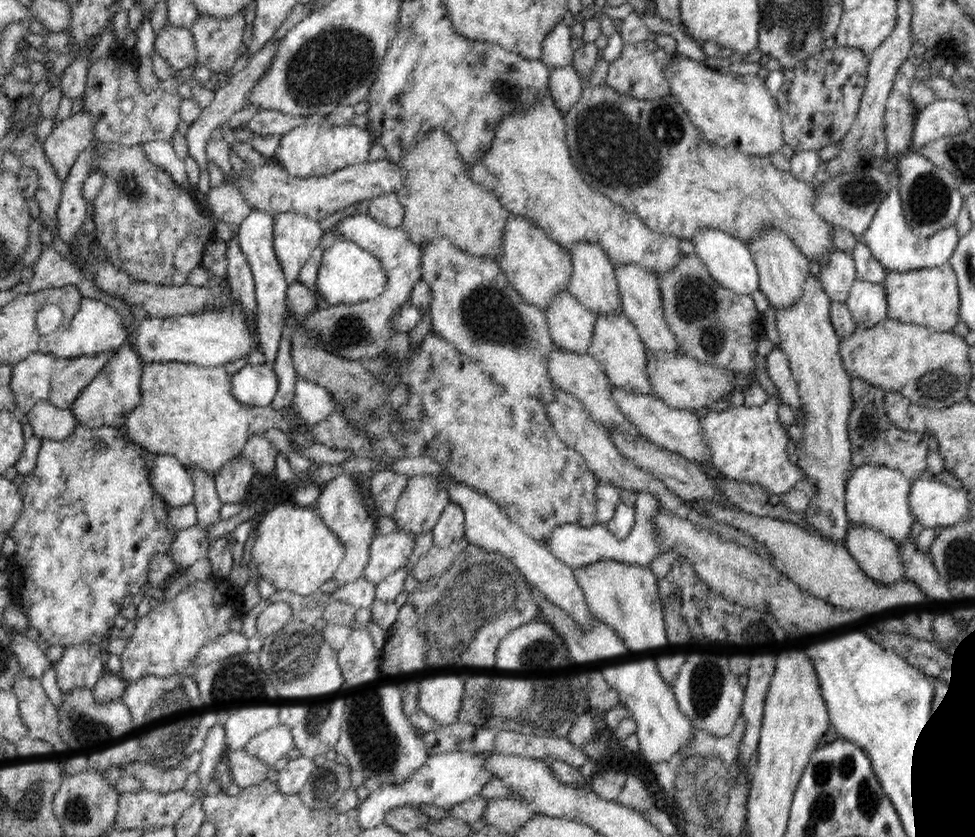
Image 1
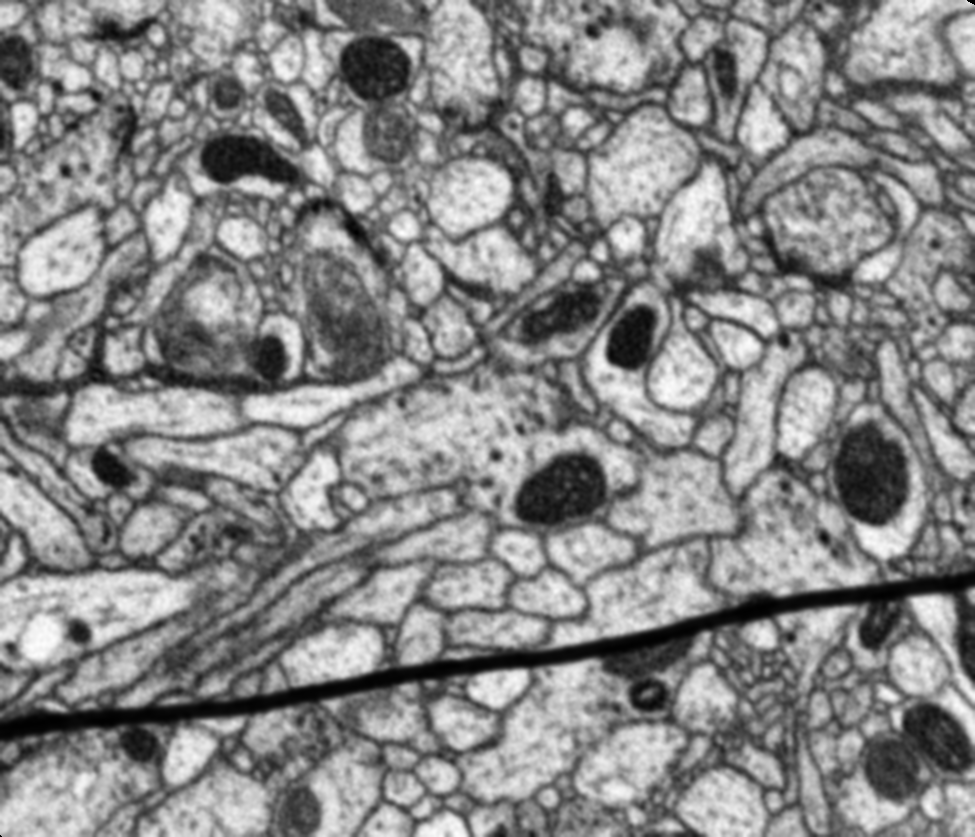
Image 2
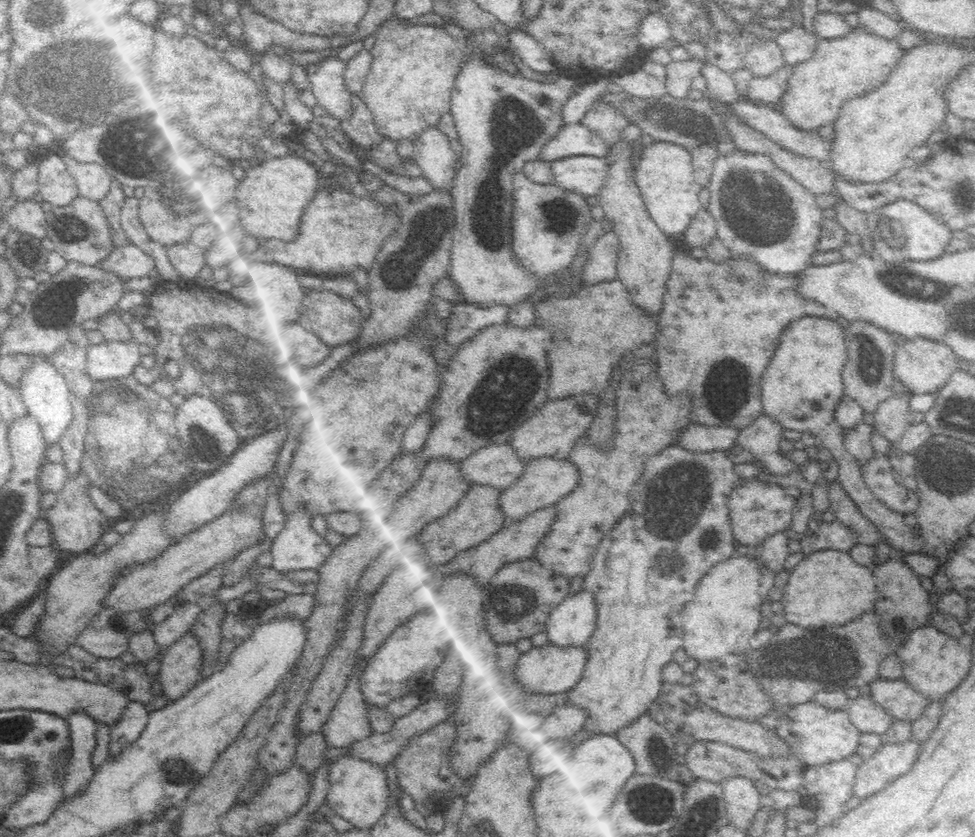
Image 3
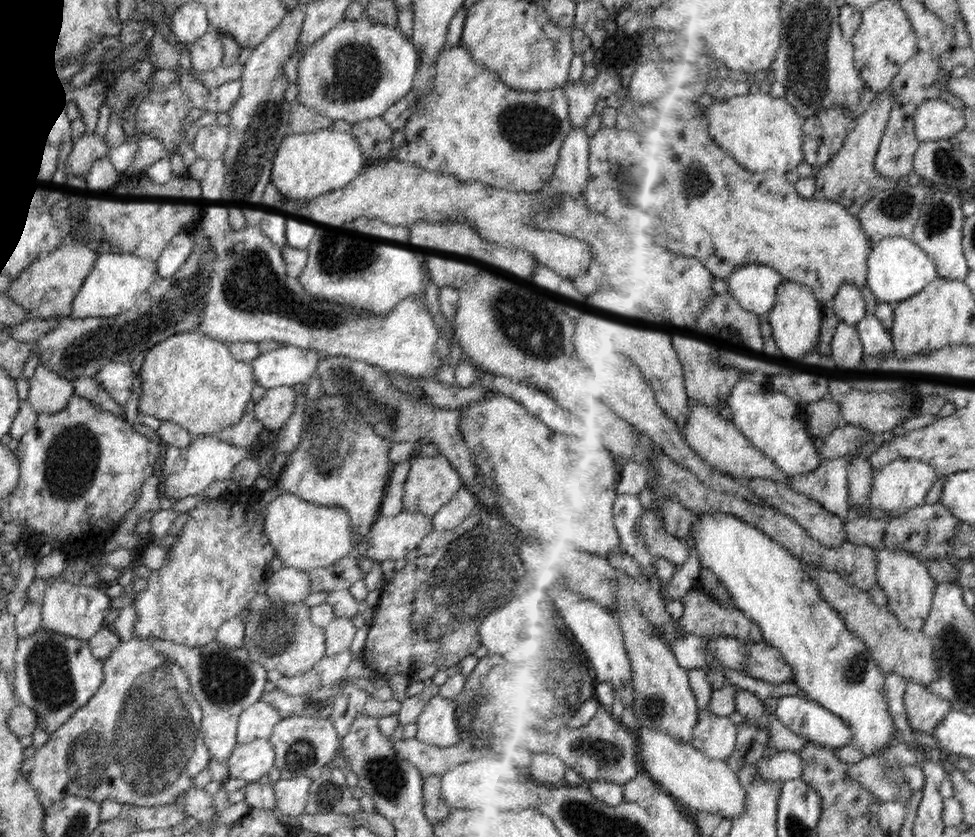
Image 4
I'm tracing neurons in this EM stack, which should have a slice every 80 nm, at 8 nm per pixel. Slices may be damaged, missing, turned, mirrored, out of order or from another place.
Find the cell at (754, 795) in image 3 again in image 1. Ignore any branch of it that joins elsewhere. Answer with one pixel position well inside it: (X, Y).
(944, 117)

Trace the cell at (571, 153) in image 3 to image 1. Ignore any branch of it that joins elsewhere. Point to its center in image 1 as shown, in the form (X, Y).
(257, 235)

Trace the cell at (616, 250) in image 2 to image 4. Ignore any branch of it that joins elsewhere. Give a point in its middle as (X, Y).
(288, 364)

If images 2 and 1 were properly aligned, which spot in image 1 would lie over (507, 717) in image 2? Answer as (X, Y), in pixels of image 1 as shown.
(757, 244)

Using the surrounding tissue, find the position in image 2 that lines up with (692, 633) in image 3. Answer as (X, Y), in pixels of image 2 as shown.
(582, 769)

